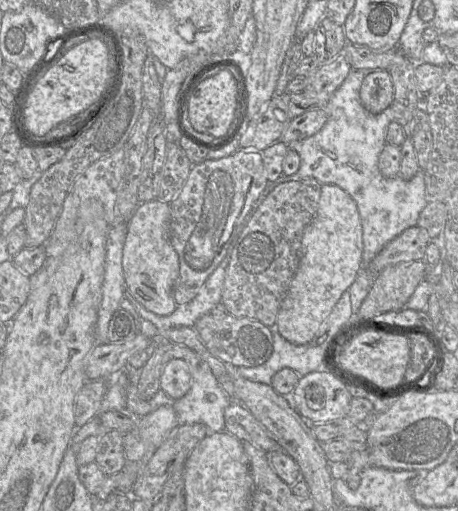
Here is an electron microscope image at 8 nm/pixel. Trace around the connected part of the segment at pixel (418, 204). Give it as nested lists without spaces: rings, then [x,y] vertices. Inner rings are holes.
[[[352,69],[350,71],[324,107],[327,121],[322,129],[306,139],[289,145],[300,156],[299,170],[291,176],[281,175],[277,180],[269,181],[241,224],[242,233],[265,198],[282,183],[315,178],[321,184],[337,185],[356,202],[362,224],[362,268],[364,268],[366,283],[364,287],[360,287],[361,304],[376,277],[366,269],[366,266],[388,242],[405,229],[417,225],[419,214],[428,203],[424,174],[421,169],[407,181],[399,176],[385,178],[379,171],[378,157],[386,144],[385,132],[390,117],[387,108],[383,112],[373,114],[361,103],[360,87],[364,77],[370,71],[373,70]]]

